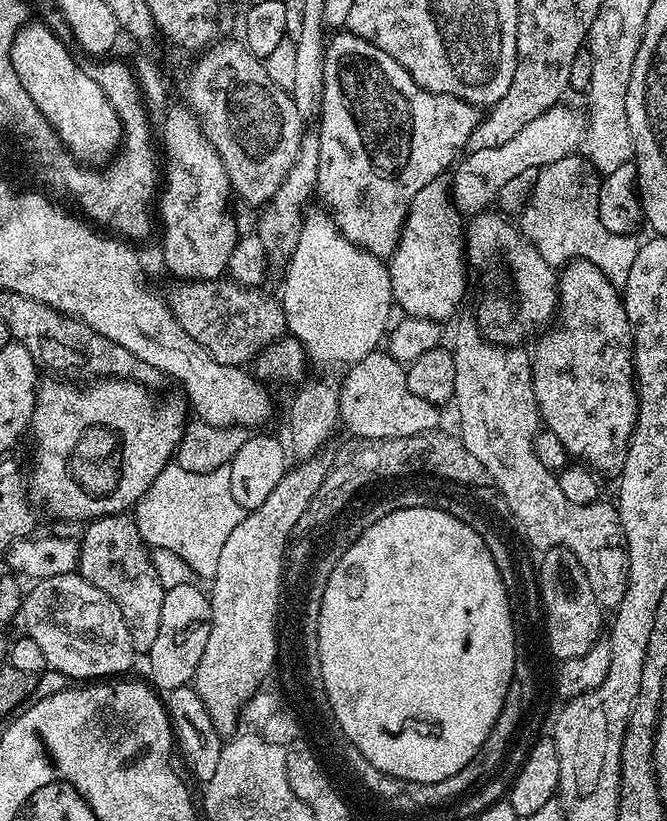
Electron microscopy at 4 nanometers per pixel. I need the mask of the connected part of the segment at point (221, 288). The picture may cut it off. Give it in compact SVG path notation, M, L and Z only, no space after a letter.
M231 279L180 280L166 295L174 318L218 362L244 366L255 361L264 349L286 335L286 318L281 301L267 296L260 288L243 288Z

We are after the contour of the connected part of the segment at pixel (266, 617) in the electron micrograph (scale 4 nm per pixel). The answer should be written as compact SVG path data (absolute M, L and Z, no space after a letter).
M317 454L307 462L297 463L297 468L289 467L284 477L274 486L270 498L262 502L262 506L251 509L234 526L230 538L226 538L226 546L222 546L222 554L218 557L218 574L211 577L212 621L210 622L210 638L206 638L206 650L202 650L202 660L198 662L198 670L194 687L198 698L202 698L202 706L206 706L206 714L210 714L210 722L218 730L221 738L237 735L241 727L242 709L256 695L260 684L268 676L268 671L278 664L278 617L282 612L282 589L285 587L286 553L289 536L292 535L295 523L305 513L307 504L311 502L329 472L330 460L327 455Z

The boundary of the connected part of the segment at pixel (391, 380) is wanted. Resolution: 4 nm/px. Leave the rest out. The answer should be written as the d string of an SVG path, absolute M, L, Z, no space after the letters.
M375 350L366 354L361 361L351 365L347 369L344 381L339 381L340 395L340 419L341 425L353 432L353 437L366 441L372 436L407 436L422 434L423 432L435 432L441 427L441 409L435 404L426 402L414 394L408 385L408 374L405 365L397 362L395 358L388 355L387 351Z

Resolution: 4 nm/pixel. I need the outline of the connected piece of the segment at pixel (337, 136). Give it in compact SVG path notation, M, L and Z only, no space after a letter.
M340 30L333 36L336 37L333 40L331 37L324 49L324 98L318 115L318 123L320 122L320 125L318 125L320 157L318 158L318 178L316 179L315 195L318 200L320 196L322 202L320 204L323 210L328 213L329 218L336 224L337 230L349 242L356 244L357 247L364 249L370 255L379 258L390 258L396 253L396 247L400 241L400 231L404 228L404 220L408 217L408 206L411 204L414 194L418 194L418 190L422 190L422 186L427 186L428 183L441 179L457 163L458 157L468 147L468 139L478 126L482 112L477 105L470 103L468 100L450 94L428 92L425 88L419 88L414 82L414 78L410 78L410 74L406 74L406 70L402 70L402 66L398 66L398 62L394 62L394 58L390 58L390 54L378 50L378 46L368 44L354 33Z

